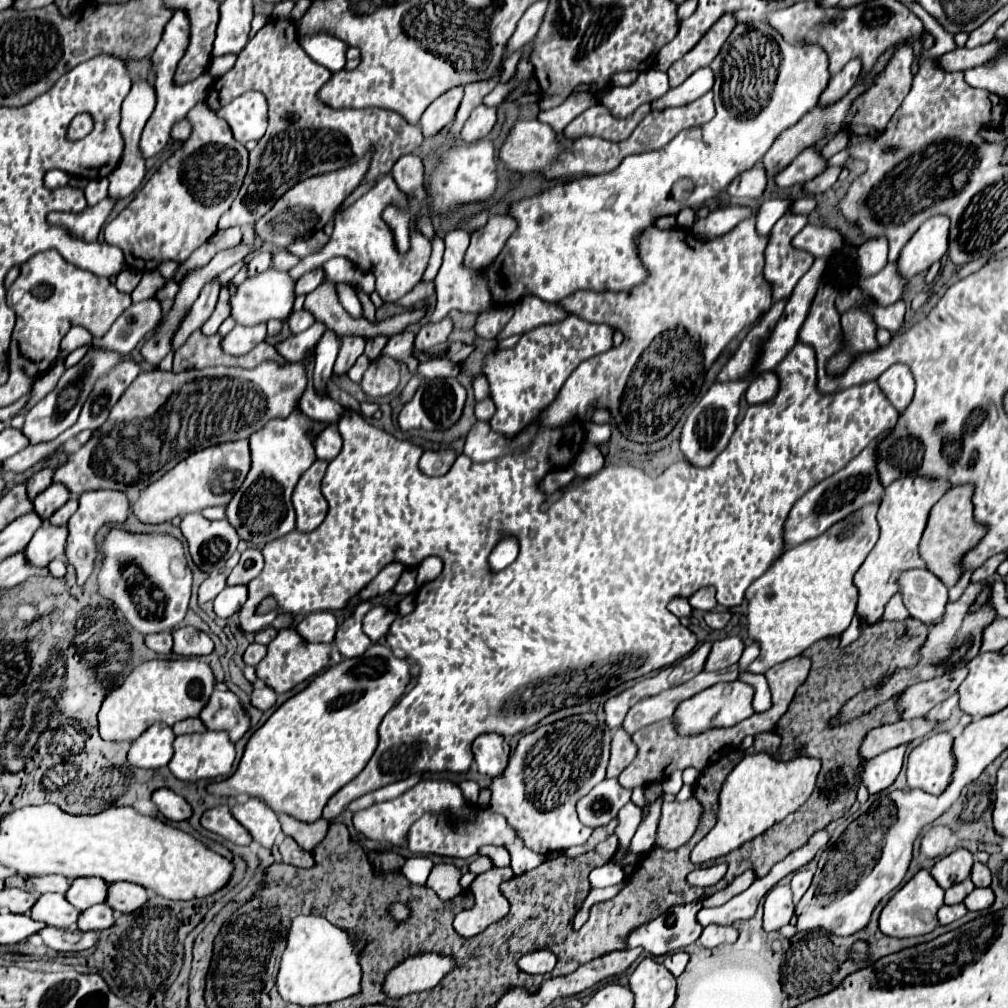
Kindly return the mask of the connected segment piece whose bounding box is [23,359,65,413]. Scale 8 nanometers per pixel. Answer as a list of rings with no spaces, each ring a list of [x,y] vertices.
[[[57,359],[57,361],[51,365],[51,369],[47,369],[45,373],[41,373],[41,375],[37,377],[35,387],[33,387],[33,391],[31,391],[33,395],[31,395],[29,403],[27,403],[27,407],[23,409],[23,413],[27,413],[39,399],[43,399],[49,391],[53,391],[53,387],[57,385],[59,377],[63,375],[63,371],[65,371],[65,367],[63,367],[63,359]]]

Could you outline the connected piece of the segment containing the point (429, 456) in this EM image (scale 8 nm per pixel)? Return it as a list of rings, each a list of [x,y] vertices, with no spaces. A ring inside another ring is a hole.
[[[453,449],[425,451],[419,461],[419,467],[425,475],[445,475],[451,469],[451,465],[455,463],[455,459],[457,459],[457,451],[453,451]]]

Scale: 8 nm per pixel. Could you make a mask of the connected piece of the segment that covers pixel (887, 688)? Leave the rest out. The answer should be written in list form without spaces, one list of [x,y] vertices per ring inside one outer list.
[[[993,579],[989,581],[981,581],[981,583],[969,583],[969,587],[963,591],[963,595],[953,601],[953,603],[947,603],[947,611],[945,611],[945,619],[943,623],[939,623],[937,627],[933,627],[929,631],[929,637],[927,637],[927,643],[921,647],[921,659],[919,659],[919,665],[913,667],[913,669],[899,669],[883,687],[875,687],[875,689],[869,689],[869,691],[863,691],[861,695],[855,695],[853,699],[849,699],[843,707],[843,713],[833,719],[833,723],[845,723],[845,721],[851,721],[863,713],[867,713],[869,709],[877,707],[879,703],[887,701],[889,697],[905,691],[907,687],[911,687],[913,683],[919,683],[919,681],[927,681],[927,679],[933,679],[933,677],[939,677],[951,669],[959,669],[963,667],[965,663],[969,663],[973,657],[977,657],[979,653],[979,647],[981,647],[981,637],[983,637],[983,629],[995,619],[995,609],[991,607],[991,603],[987,601],[981,609],[977,609],[975,613],[969,611],[969,607],[975,603],[977,595],[983,591],[983,587],[991,587],[993,585]]]

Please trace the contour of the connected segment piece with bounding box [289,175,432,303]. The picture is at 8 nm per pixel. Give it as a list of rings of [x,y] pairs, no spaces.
[[[385,175],[385,179],[379,179],[379,183],[369,193],[365,193],[355,203],[351,203],[351,205],[347,205],[347,207],[343,207],[343,209],[337,211],[333,235],[329,237],[329,241],[323,247],[323,251],[315,251],[315,253],[303,257],[289,271],[289,275],[293,275],[293,279],[299,279],[301,275],[305,275],[307,271],[313,271],[315,267],[323,265],[331,257],[345,257],[351,263],[355,263],[357,267],[361,267],[363,271],[365,271],[365,261],[369,261],[371,273],[377,279],[377,293],[381,295],[381,299],[387,301],[387,303],[399,301],[405,293],[409,293],[417,285],[417,281],[421,281],[423,271],[427,267],[427,259],[431,256],[432,244],[419,231],[413,231],[409,253],[399,255],[397,249],[395,249],[391,231],[387,229],[385,221],[381,219],[383,207],[389,205],[389,203],[403,205],[405,203],[405,195],[397,187],[397,183],[393,181],[393,177],[391,175]]]

